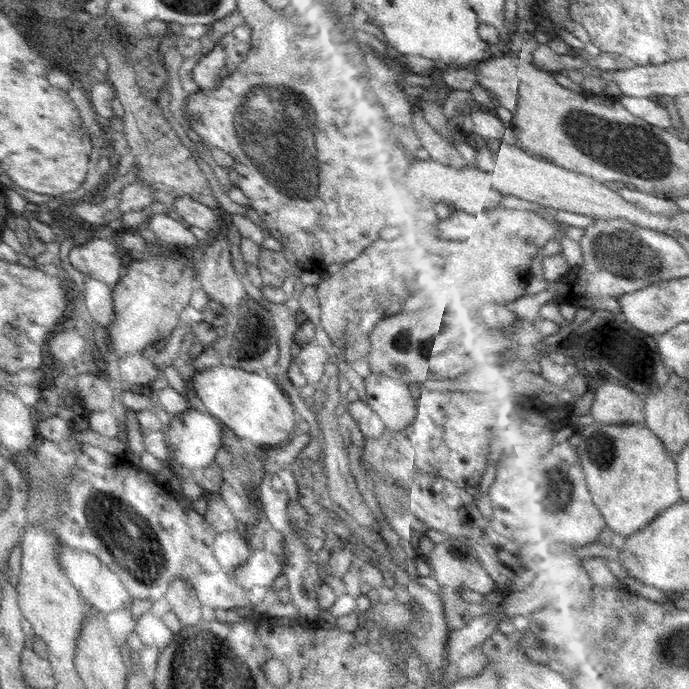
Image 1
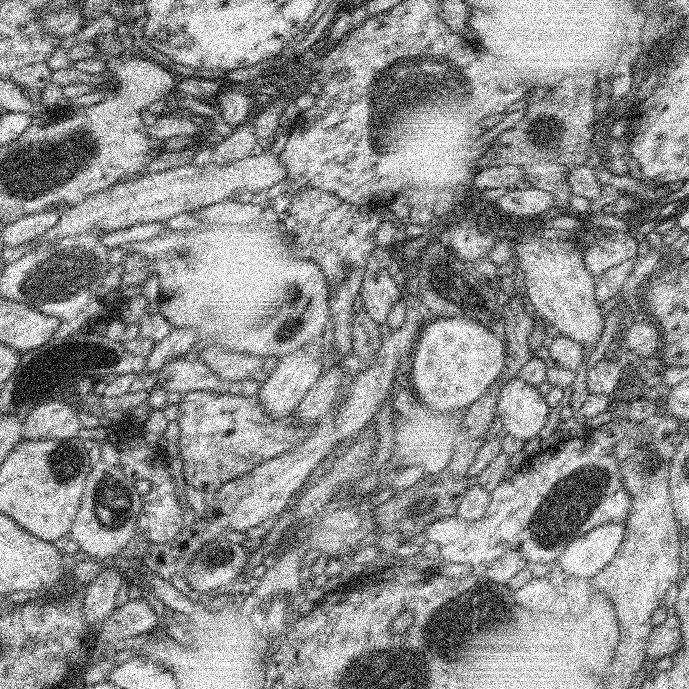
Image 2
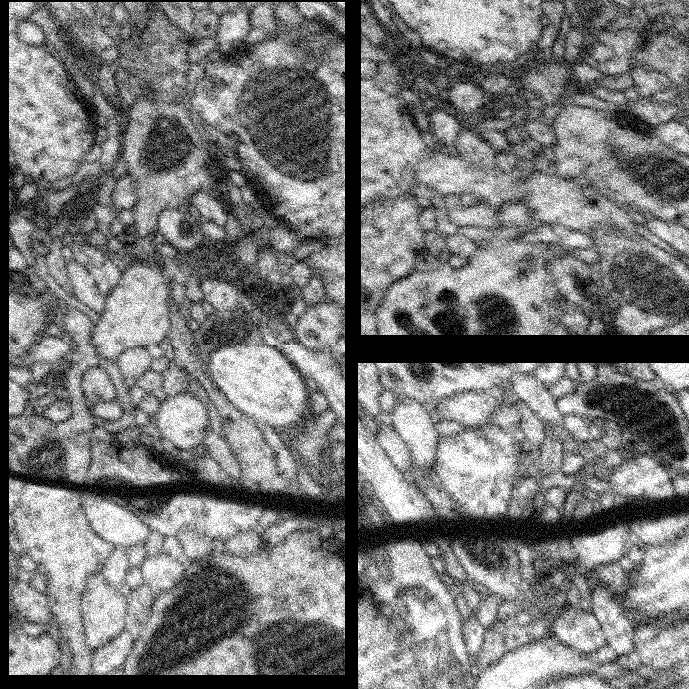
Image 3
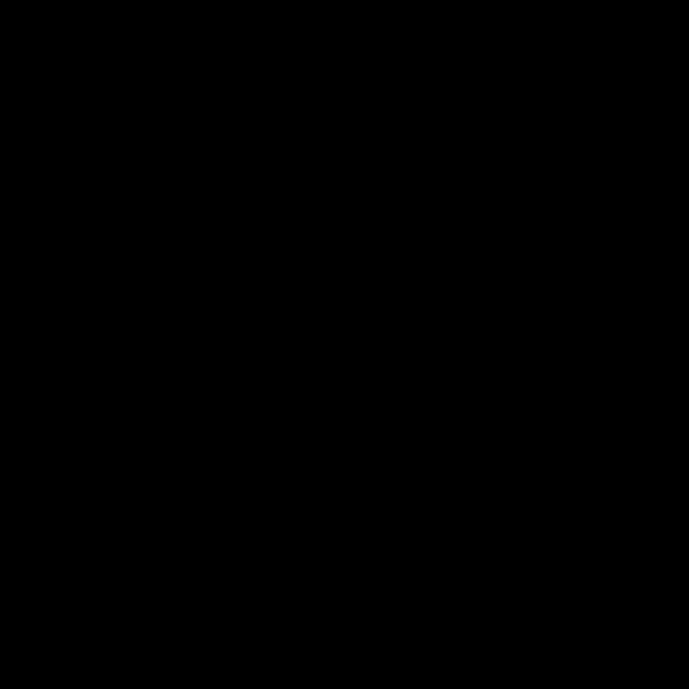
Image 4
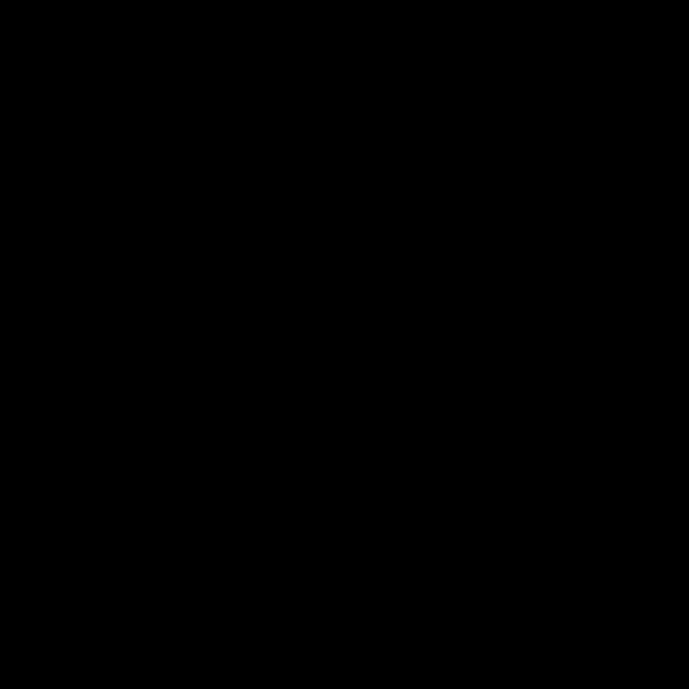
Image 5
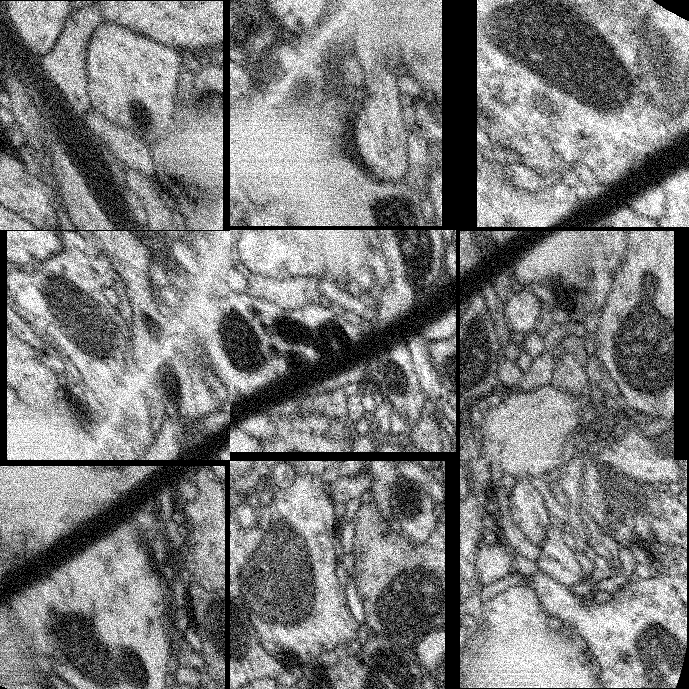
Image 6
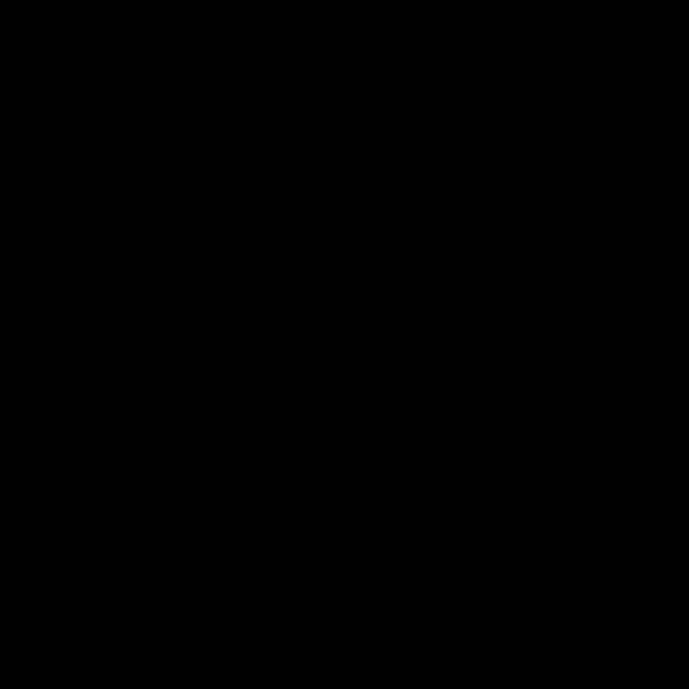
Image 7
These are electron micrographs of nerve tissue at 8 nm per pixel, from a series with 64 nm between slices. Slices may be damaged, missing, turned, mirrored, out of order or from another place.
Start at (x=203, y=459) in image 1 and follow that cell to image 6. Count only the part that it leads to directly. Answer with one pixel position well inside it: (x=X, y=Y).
(x=523, y=308)

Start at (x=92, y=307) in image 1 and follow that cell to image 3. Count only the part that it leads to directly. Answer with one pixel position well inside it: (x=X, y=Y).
(x=83, y=288)

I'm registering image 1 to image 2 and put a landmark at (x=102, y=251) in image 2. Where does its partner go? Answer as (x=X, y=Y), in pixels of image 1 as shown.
(x=587, y=230)

